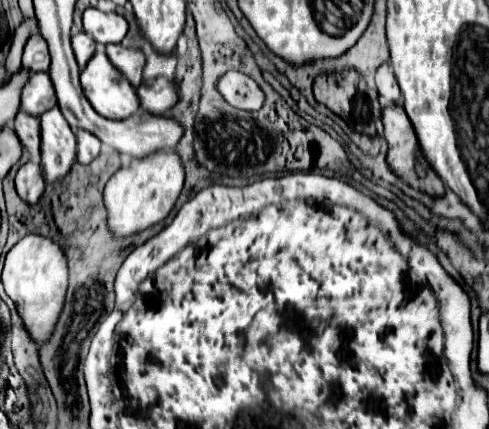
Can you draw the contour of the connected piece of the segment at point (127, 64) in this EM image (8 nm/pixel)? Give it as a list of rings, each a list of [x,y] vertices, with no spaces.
[[[108,45],[106,53],[108,53],[108,59],[114,63],[114,67],[118,67],[130,79],[134,87],[142,83],[142,69],[146,65],[146,57],[142,49],[124,47],[124,45]]]

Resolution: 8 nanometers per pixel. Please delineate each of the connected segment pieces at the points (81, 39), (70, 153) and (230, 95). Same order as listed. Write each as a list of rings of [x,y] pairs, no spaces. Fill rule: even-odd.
[[[80,31],[78,35],[72,37],[72,49],[74,49],[74,55],[76,55],[80,69],[84,69],[96,51],[96,41],[90,35],[86,35],[84,31]]]
[[[58,107],[46,111],[40,117],[40,123],[42,123],[40,135],[42,171],[46,183],[50,185],[68,175],[72,163],[76,161],[76,139]]]
[[[228,71],[218,85],[224,99],[238,109],[244,111],[258,111],[264,105],[264,91],[258,87],[258,83],[240,73],[240,71]]]

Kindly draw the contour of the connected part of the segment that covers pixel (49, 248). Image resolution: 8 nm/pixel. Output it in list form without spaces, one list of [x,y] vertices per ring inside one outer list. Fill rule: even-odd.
[[[26,235],[8,251],[2,269],[2,283],[8,297],[16,303],[18,315],[24,319],[24,327],[32,331],[32,339],[36,339],[40,349],[40,343],[52,335],[52,327],[56,327],[56,319],[60,317],[66,299],[68,267],[62,249],[48,237]]]

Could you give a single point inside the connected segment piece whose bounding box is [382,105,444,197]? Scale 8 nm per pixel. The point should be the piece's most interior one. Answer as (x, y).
(404, 156)

